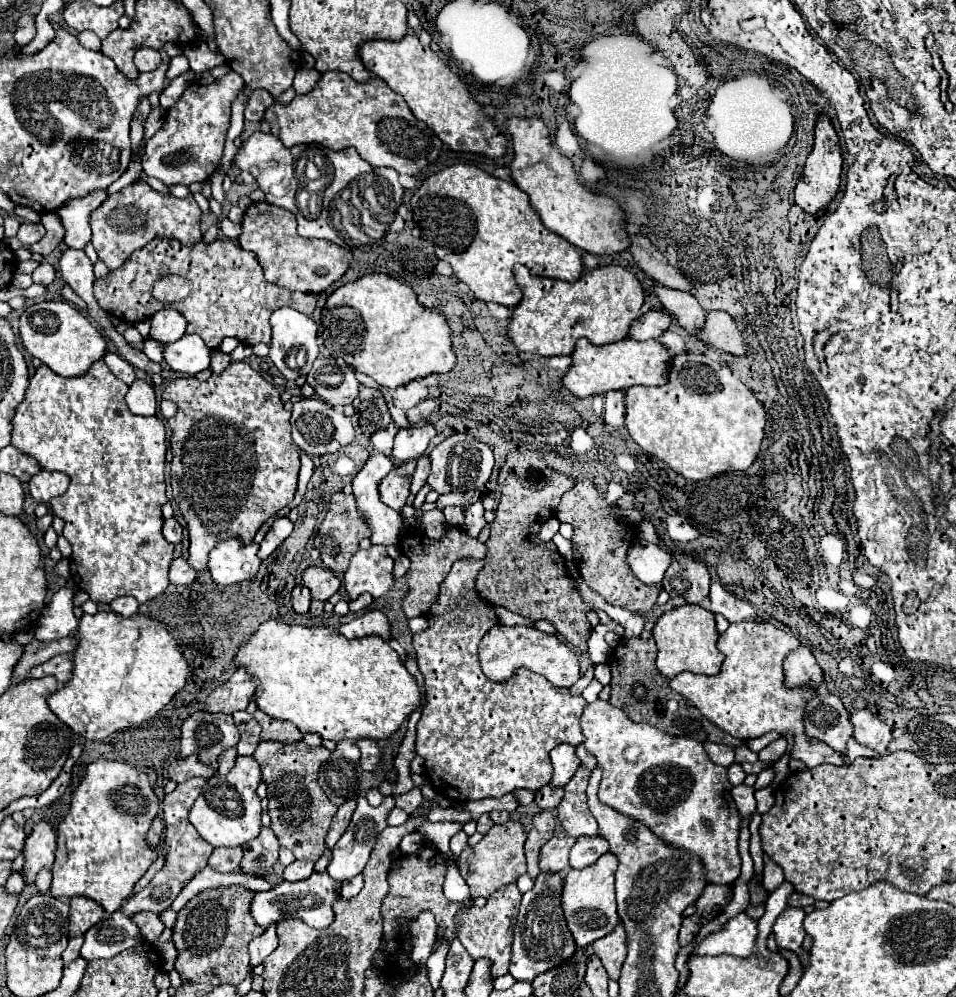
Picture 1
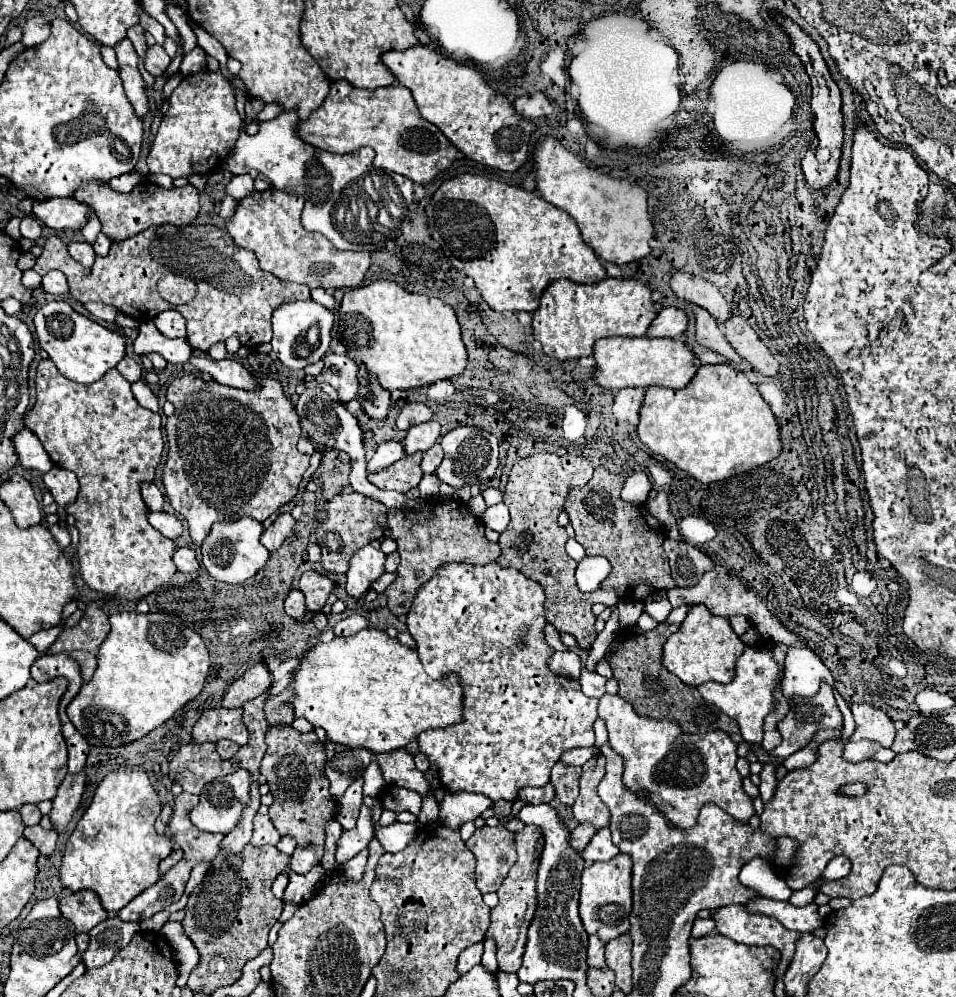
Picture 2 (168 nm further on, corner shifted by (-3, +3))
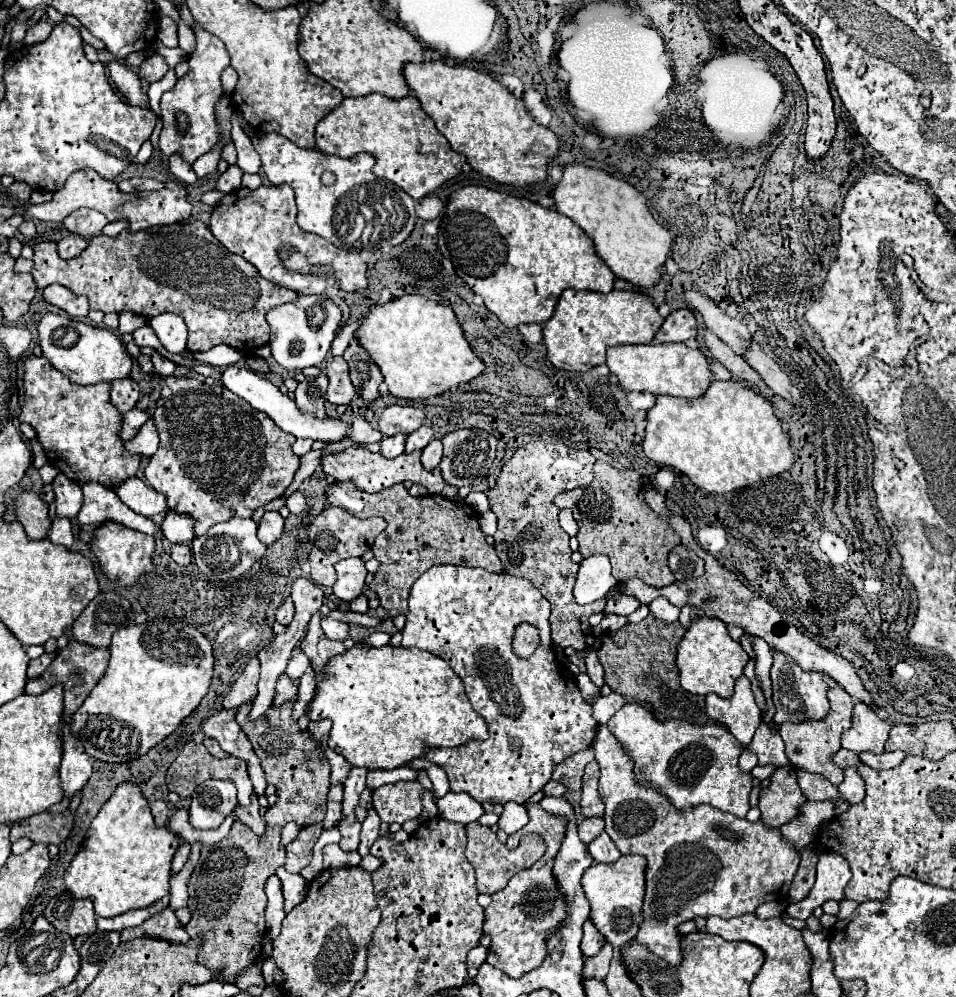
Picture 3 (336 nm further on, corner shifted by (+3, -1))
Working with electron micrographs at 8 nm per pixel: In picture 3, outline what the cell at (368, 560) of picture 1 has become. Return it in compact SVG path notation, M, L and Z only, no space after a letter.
M348 557L338 561L336 565L336 583L332 587L334 595L342 601L352 601L362 593L364 587L364 577L366 577L366 567L360 557Z

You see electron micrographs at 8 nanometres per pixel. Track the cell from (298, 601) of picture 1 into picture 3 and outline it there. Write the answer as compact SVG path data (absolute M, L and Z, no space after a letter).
M288 597L288 599L278 607L278 611L276 611L276 621L282 623L282 625L290 625L292 619L294 619L294 603L292 603L292 599Z

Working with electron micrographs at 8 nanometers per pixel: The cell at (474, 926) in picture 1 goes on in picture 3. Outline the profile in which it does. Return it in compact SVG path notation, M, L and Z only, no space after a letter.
M526 803L526 811L530 815L530 821L520 831L510 835L506 845L516 847L520 843L522 835L538 833L540 837L544 837L548 849L546 849L544 857L534 867L520 871L518 875L514 875L508 881L508 885L502 891L494 893L490 907L484 911L486 913L484 933L488 933L492 937L486 961L492 967L504 971L512 979L518 979L524 973L540 967L540 963L544 963L544 959L548 955L548 947L546 947L548 935L556 933L560 929L560 925L564 923L564 919L568 917L568 905L566 905L564 893L560 891L556 877L552 873L554 857L560 851L560 843L564 839L568 819L544 811L538 803L536 805Z

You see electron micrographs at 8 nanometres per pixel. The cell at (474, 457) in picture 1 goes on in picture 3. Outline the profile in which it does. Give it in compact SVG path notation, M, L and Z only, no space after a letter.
M458 429L442 437L444 443L444 457L440 461L440 469L444 475L444 481L448 485L474 485L476 479L484 479L494 463L496 457L496 437L482 429Z

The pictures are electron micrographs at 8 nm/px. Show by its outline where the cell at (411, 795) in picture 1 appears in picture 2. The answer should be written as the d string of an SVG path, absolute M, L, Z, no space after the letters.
M386 785L386 791L380 795L380 801L382 801L382 805L386 809L392 809L396 813L410 811L410 813L418 815L420 813L422 795L418 795L418 791L412 791L412 789L402 789L402 787Z

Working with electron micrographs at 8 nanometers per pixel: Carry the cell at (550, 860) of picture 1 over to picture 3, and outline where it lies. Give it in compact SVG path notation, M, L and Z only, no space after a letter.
M588 817L580 823L580 839L588 845L604 831L604 817Z

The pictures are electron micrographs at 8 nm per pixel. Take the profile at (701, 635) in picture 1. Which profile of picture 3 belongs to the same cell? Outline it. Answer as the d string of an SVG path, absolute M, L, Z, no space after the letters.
M698 617L692 621L690 629L680 641L676 665L680 667L680 683L686 691L696 695L716 693L728 699L734 693L736 679L744 675L744 667L748 659L750 659L748 653L740 647L738 641L734 641L728 635L726 625L722 621L710 619L710 617Z

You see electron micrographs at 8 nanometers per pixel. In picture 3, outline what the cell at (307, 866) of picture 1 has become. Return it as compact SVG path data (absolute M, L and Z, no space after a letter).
M322 823L308 825L300 831L298 839L294 839L290 845L286 845L286 869L290 873L300 873L312 859L312 847L318 841L322 833Z

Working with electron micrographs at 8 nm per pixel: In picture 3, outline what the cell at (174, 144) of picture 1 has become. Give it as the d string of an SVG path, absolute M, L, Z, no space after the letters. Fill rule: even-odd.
M194 23L192 25L194 35L196 35L196 49L188 55L188 65L190 71L176 81L176 85L162 95L162 133L160 133L160 151L164 157L164 165L168 165L168 157L172 153L180 153L184 161L194 163L198 157L208 153L212 145L216 145L218 139L218 127L216 127L216 115L214 115L214 105L218 103L222 95L222 85L220 85L220 73L230 65L230 55L226 51L226 45L216 39L216 35L208 33L202 25ZM184 111L190 117L190 127L186 135L178 135L176 127L176 113Z

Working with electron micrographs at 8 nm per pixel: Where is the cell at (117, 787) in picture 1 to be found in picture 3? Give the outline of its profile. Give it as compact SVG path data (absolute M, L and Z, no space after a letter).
M122 783L92 821L82 849L64 873L64 883L74 897L90 897L98 917L116 917L132 909L146 909L168 895L172 857L178 845L180 837L176 833L154 823L140 787Z

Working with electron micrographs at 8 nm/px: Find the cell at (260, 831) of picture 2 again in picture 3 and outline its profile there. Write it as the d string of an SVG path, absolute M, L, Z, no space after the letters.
M254 793L252 795L252 803L248 805L248 807L240 807L240 805L236 805L236 809L234 809L234 815L242 821L242 823L246 823L252 831L256 831L256 833L264 833L266 831L266 823L264 823L264 817L258 813L258 795Z

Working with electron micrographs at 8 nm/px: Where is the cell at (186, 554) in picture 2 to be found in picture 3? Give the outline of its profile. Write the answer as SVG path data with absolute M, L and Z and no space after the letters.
M180 543L180 545L174 545L172 547L172 559L178 563L178 565L188 565L190 559L192 559L192 553L190 553L190 547L186 543Z

